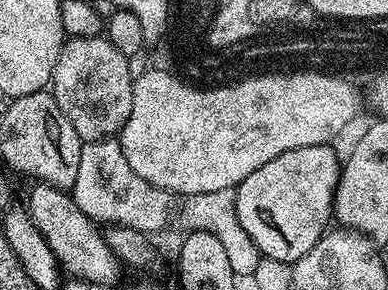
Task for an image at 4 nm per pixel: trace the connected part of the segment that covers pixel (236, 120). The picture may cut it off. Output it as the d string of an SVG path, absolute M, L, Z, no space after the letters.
M156 67L148 73L143 73L134 78L133 81L133 103L129 111L129 119L125 119L123 128L117 134L117 140L126 162L129 163L137 175L141 175L145 182L151 183L155 188L167 190L172 195L188 195L199 192L209 192L224 190L225 188L236 188L257 167L265 167L269 159L277 159L277 155L283 155L285 151L293 151L297 147L313 147L314 145L326 145L334 142L334 137L346 127L347 124L356 120L353 109L349 102L355 98L360 90L354 92L348 87L343 86L343 82L332 81L325 77L286 77L286 78L267 78L267 80L250 81L250 84L239 85L239 88L225 89L223 92L201 93L194 84L186 85L183 81L178 81L171 73L166 73L166 68Z

